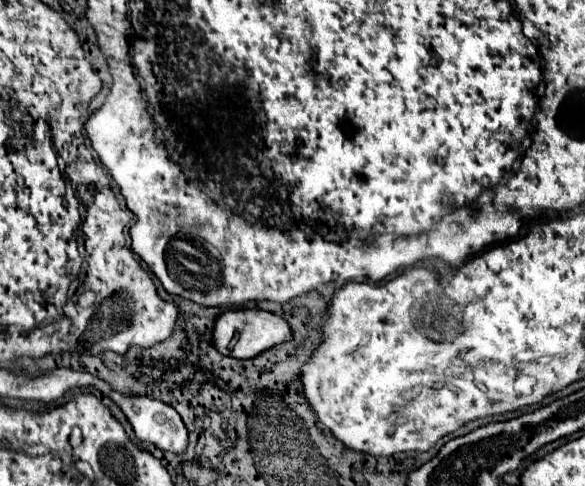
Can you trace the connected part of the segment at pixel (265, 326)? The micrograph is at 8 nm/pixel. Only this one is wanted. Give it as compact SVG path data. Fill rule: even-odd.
M238 309L238 311L226 311L216 321L216 349L224 355L236 357L236 359L254 359L260 353L264 353L270 347L282 345L292 339L292 327L278 315L260 311L260 309Z

